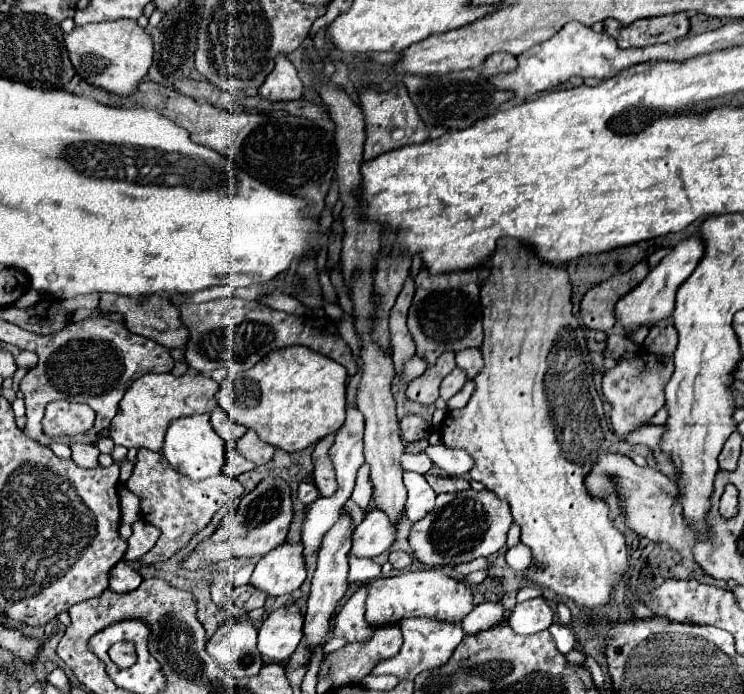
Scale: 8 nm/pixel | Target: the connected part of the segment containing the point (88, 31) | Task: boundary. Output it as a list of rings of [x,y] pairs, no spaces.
[[[132,19],[74,27],[74,31],[66,37],[66,49],[70,51],[70,61],[82,79],[116,95],[136,93],[140,81],[152,65],[152,39],[148,31],[138,27]]]

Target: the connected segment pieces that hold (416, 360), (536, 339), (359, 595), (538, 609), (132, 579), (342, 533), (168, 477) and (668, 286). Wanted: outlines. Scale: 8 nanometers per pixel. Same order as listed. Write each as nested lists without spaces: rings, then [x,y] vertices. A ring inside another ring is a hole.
[[[412,357],[412,359],[406,363],[406,369],[404,369],[404,373],[400,375],[400,379],[406,381],[406,383],[410,383],[412,379],[420,377],[424,371],[426,371],[426,363],[424,363],[420,357]]]
[[[500,239],[492,255],[492,275],[482,285],[480,303],[484,315],[484,369],[476,375],[476,391],[468,405],[448,411],[440,429],[442,443],[470,453],[474,467],[470,477],[510,503],[514,523],[522,529],[522,543],[532,549],[536,567],[526,571],[526,581],[548,587],[560,597],[572,599],[586,613],[586,631],[598,633],[598,611],[612,601],[614,589],[626,579],[628,545],[614,527],[606,499],[588,495],[584,479],[600,453],[620,439],[608,429],[602,401],[594,387],[594,367],[588,359],[586,339],[572,313],[570,281],[564,269],[542,263],[516,239]]]
[[[362,585],[338,611],[336,615],[336,625],[334,633],[346,637],[350,643],[352,641],[368,641],[374,633],[374,627],[370,627],[364,621],[364,607],[366,607],[366,591],[368,585]]]
[[[542,597],[518,603],[510,617],[508,617],[508,625],[512,627],[512,631],[520,633],[520,635],[532,635],[538,631],[544,631],[552,625],[552,609],[548,607],[548,603]]]
[[[120,561],[112,571],[110,571],[110,591],[114,593],[130,593],[142,583],[142,577],[138,571],[128,565],[126,561]]]
[[[342,515],[340,521],[324,535],[324,541],[322,541],[322,547],[318,553],[318,567],[316,567],[314,577],[312,577],[308,611],[304,615],[304,639],[306,639],[306,649],[310,655],[326,643],[326,637],[330,631],[330,619],[336,613],[336,607],[340,605],[340,601],[348,589],[346,555],[350,553],[350,547],[352,547],[352,521],[348,519],[348,515]]]
[[[138,449],[138,459],[132,471],[132,477],[126,481],[128,491],[134,495],[140,495],[140,507],[142,507],[142,519],[160,527],[162,535],[158,543],[138,561],[142,565],[152,565],[170,559],[180,547],[184,547],[194,533],[204,529],[212,515],[226,505],[228,501],[242,495],[242,485],[238,479],[230,479],[224,473],[216,477],[208,477],[202,481],[192,481],[186,475],[180,475],[176,469],[168,467],[168,461],[162,453],[150,451],[150,449]]]
[[[698,235],[688,237],[684,241],[680,241],[648,275],[646,279],[636,285],[632,291],[628,291],[624,297],[620,297],[614,305],[614,317],[616,317],[616,325],[622,327],[628,335],[632,335],[634,331],[638,331],[644,325],[658,323],[662,319],[670,319],[672,311],[674,311],[674,293],[678,289],[678,285],[682,285],[690,273],[696,269],[700,257],[704,253],[704,245],[700,241]]]

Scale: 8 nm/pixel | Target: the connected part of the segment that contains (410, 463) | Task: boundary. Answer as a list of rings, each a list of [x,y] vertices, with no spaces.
[[[404,453],[402,455],[402,467],[404,467],[404,471],[414,471],[414,473],[426,475],[432,469],[432,461],[426,453],[418,453],[418,455]]]

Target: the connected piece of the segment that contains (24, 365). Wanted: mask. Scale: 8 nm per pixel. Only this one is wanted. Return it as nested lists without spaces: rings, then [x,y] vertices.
[[[4,345],[2,349],[14,355],[14,361],[16,361],[16,367],[18,367],[18,369],[32,369],[32,367],[38,363],[38,357],[36,357],[36,353],[22,351],[22,349],[14,347],[14,345]]]

